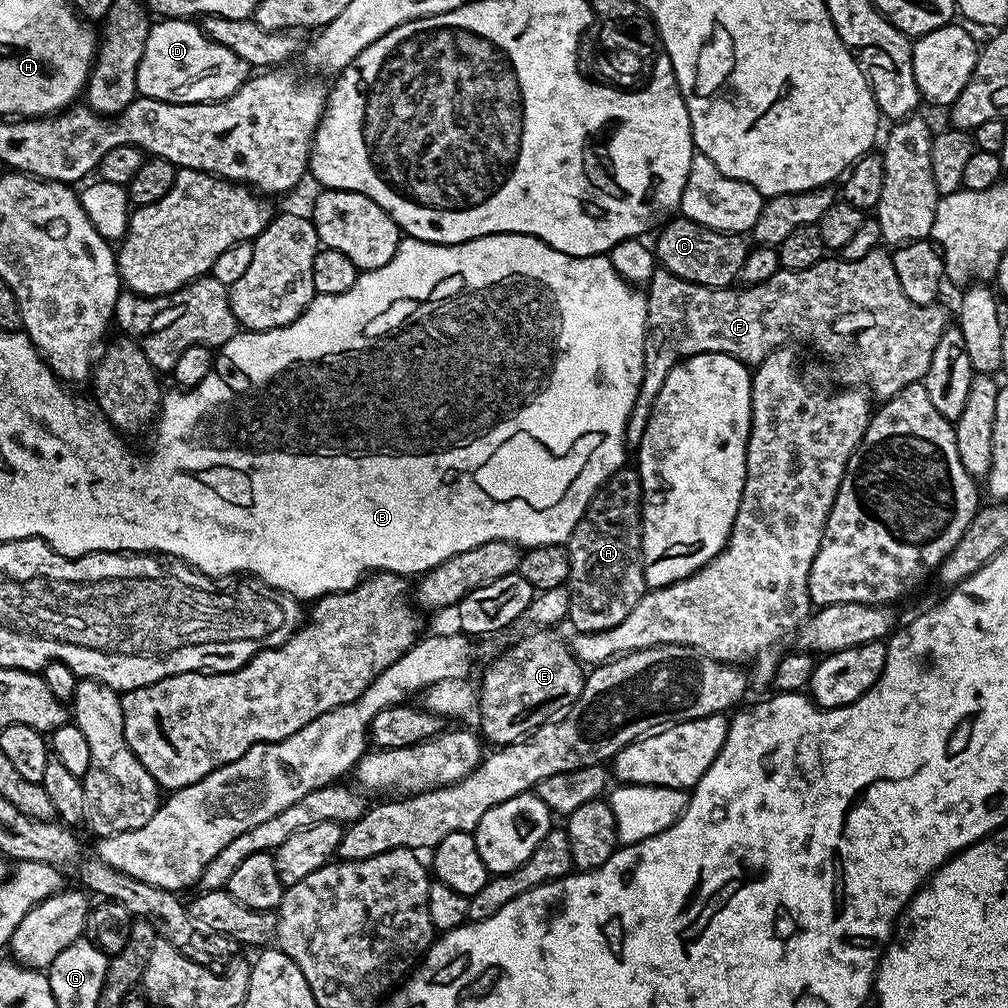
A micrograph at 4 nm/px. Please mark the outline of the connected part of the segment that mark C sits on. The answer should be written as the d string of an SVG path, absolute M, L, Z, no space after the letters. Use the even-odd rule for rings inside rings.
M675 219L661 230L660 237L654 243L655 259L659 267L672 276L707 288L735 285L750 251L749 245L744 245L745 237L734 232L710 230L693 220Z

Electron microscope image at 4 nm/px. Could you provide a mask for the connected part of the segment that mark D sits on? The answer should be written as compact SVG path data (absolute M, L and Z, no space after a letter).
M164 18L156 23L149 27L142 50L142 62L136 75L136 91L140 96L167 104L211 104L214 100L225 100L227 96L233 96L249 79L249 64L238 58L234 50L226 50L224 44L211 40L199 23L188 18Z

